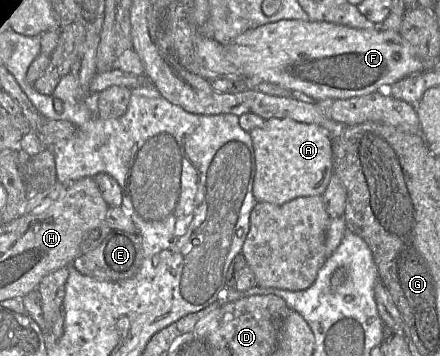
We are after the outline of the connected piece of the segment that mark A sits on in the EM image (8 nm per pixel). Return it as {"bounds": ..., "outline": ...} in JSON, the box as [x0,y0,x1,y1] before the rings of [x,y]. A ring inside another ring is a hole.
{"bounds":[249,118,333,204],"outline":[[[271,118],[249,132],[255,155],[252,192],[257,202],[284,204],[298,197],[322,196],[333,174],[332,138],[315,124]]]}

